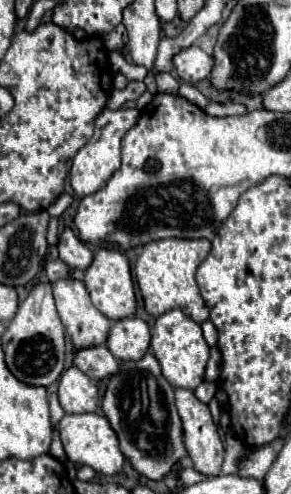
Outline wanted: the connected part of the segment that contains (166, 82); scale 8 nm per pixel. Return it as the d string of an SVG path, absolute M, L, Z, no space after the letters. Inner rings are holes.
M162 73L156 77L156 85L160 93L178 93L180 83L170 75L170 73Z

